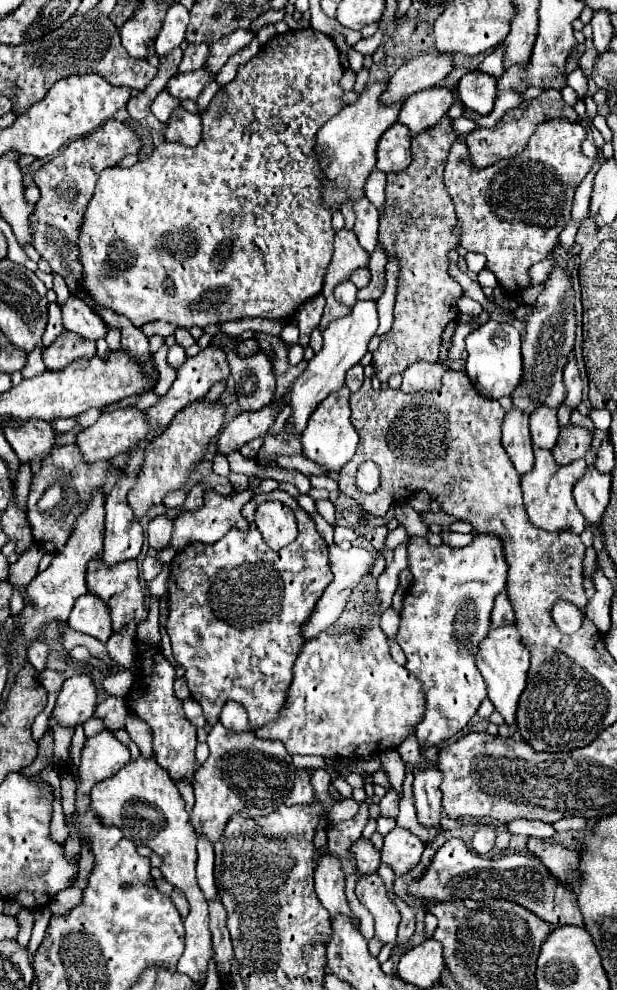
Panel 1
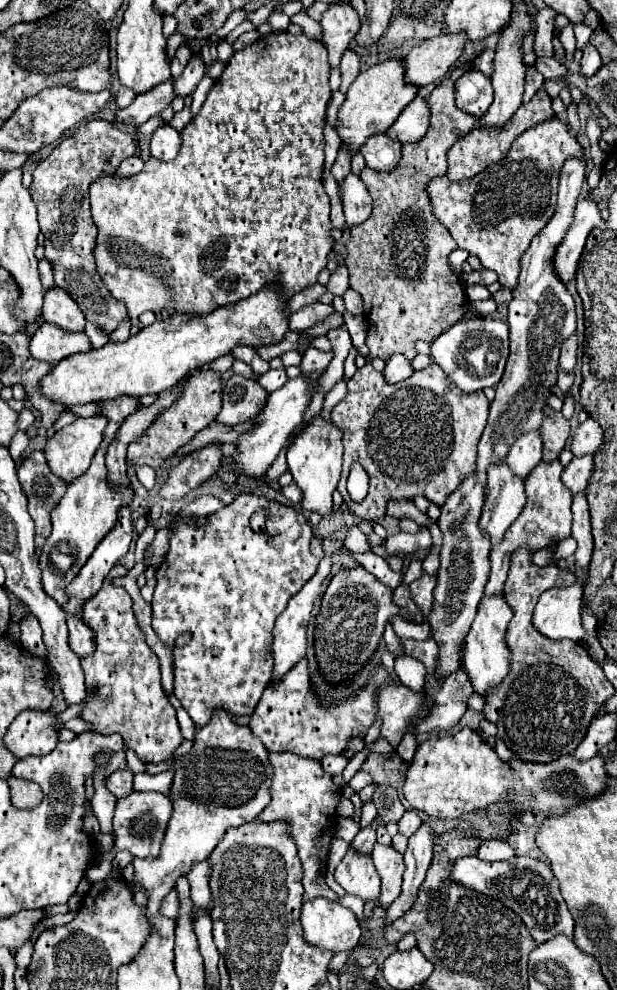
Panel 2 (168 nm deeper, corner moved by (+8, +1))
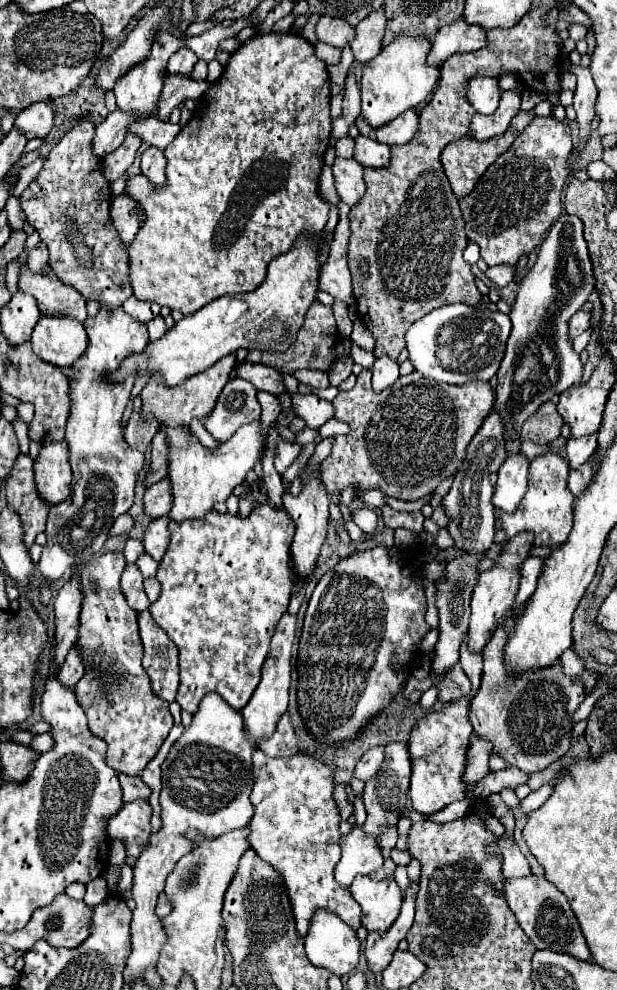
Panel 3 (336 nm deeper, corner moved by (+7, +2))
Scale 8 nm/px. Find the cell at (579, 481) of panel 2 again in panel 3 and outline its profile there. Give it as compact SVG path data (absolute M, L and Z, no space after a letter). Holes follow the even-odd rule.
M596 434L582 436L582 438L568 438L566 454L568 454L570 468L578 468L582 466L582 462L590 460L590 456L596 452L596 446L598 446Z

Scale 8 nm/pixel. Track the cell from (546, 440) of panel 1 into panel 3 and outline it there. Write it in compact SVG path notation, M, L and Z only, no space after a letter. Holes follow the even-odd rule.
M522 454L506 458L497 472L492 506L502 512L514 512L526 494L528 486L528 460Z

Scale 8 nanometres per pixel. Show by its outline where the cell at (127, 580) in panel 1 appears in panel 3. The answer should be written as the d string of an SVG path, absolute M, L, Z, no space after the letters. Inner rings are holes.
M106 552L106 554L90 558L90 562L82 562L82 566L74 566L74 570L70 570L68 574L68 578L84 578L84 584L82 584L84 598L82 598L80 618L78 618L80 626L78 626L76 646L78 646L78 652L82 654L86 672L82 680L76 684L74 692L76 692L78 704L82 706L88 718L90 732L108 744L106 764L114 768L116 772L136 776L156 756L158 748L166 740L174 722L172 722L168 704L152 692L150 678L142 666L142 640L138 634L136 612L128 606L120 590L120 574L124 566L126 566L126 560L122 552Z

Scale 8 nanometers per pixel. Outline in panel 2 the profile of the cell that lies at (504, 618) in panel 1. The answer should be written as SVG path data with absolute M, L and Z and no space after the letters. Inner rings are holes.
M555 461L555 463L539 463L527 477L525 477L525 493L527 493L527 503L521 511L521 515L515 519L515 523L509 527L509 531L505 531L505 539L501 545L497 545L491 551L491 573L489 573L489 581L485 587L485 597L489 595L501 595L503 593L503 583L505 583L505 575L509 569L509 555L515 547L525 545L531 549L543 549L549 547L551 543L557 543L565 537L571 535L571 523L573 523L573 513L571 513L571 501L573 495L569 493L569 489L561 483L561 471L565 467Z

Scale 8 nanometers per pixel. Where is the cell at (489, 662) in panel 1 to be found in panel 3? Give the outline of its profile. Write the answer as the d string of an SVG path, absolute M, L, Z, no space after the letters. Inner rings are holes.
M522 532L506 542L500 556L494 560L494 566L488 572L480 572L472 592L472 616L470 616L470 648L472 650L482 650L486 646L486 642L490 640L490 630L514 604L514 598L518 594L518 582L520 582L520 564L530 556L532 548L534 548L532 534Z

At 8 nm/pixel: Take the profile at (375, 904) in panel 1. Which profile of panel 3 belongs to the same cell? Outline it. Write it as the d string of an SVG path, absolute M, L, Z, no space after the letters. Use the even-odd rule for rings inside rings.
M356 824L346 836L340 838L340 848L342 858L336 866L336 882L340 886L350 886L358 874L368 876L384 864L384 856L376 838L362 834L362 828Z

